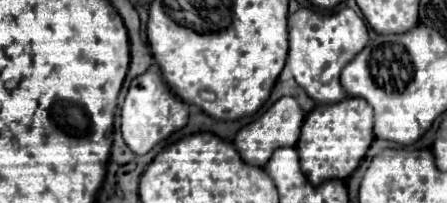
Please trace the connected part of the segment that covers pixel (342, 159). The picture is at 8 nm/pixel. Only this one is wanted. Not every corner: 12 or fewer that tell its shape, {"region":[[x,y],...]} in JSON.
{"region":[[363,98],[315,106],[297,142],[315,186],[349,178],[373,138]]}

